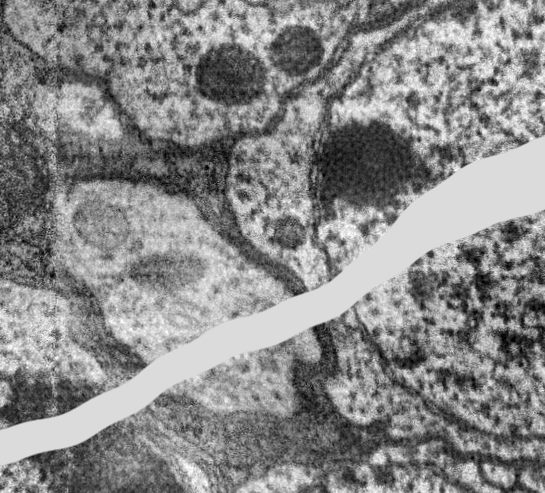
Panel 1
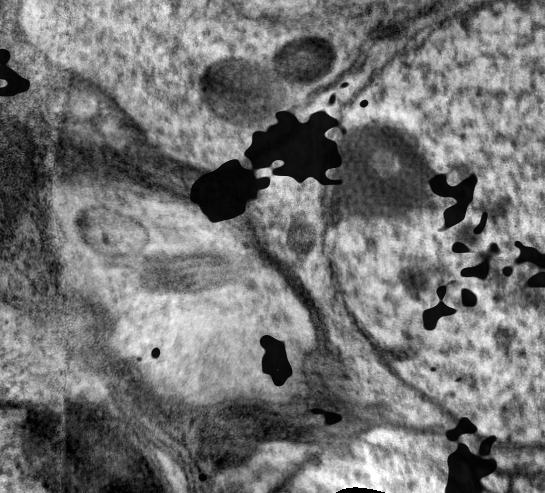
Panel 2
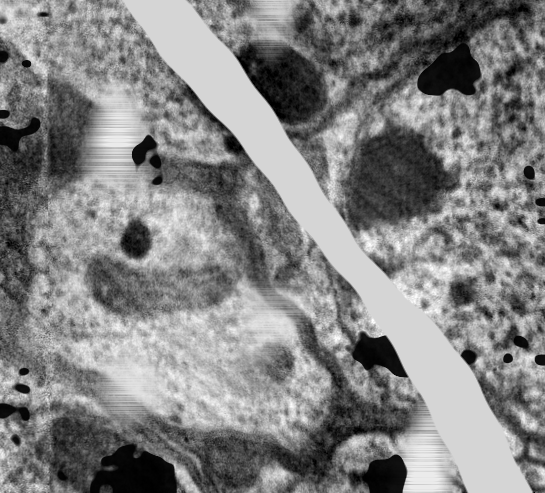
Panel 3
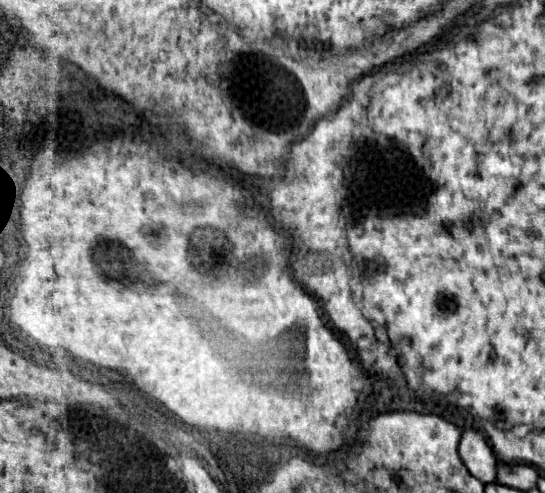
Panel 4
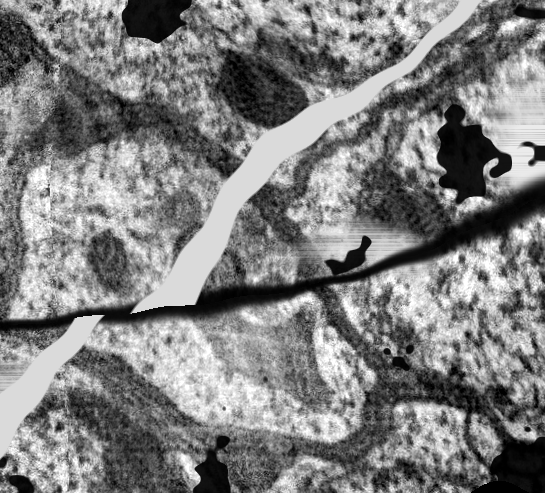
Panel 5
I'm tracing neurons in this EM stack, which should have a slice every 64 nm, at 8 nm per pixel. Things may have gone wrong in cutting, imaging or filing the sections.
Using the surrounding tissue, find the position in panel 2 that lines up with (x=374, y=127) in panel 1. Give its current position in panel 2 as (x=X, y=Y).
(x=386, y=134)

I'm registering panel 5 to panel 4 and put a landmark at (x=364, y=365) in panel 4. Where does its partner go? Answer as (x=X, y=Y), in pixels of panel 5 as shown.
(x=370, y=359)

